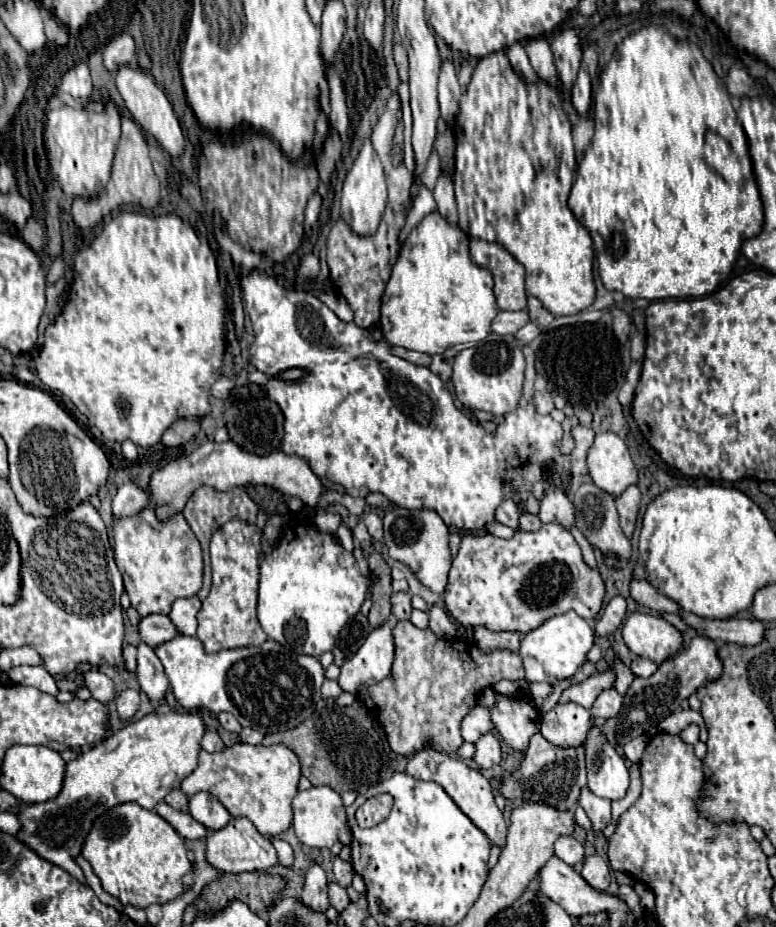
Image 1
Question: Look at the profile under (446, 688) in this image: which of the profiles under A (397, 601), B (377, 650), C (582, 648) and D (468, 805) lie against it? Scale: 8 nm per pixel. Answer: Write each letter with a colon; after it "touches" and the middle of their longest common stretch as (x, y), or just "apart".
A: touches (401, 620)
B: touches (391, 662)
C: touches (523, 663)
D: touches (433, 747)

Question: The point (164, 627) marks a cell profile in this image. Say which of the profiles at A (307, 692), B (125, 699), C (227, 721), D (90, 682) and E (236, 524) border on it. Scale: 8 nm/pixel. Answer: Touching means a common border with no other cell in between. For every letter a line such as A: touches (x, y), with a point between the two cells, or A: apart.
A: touches (166, 641)
B: apart
C: apart
D: apart
E: apart

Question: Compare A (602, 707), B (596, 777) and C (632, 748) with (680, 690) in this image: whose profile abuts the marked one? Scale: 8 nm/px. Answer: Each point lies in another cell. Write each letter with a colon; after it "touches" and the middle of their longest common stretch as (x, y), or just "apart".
A: touches (617, 714)
B: touches (604, 736)
C: touches (633, 738)

